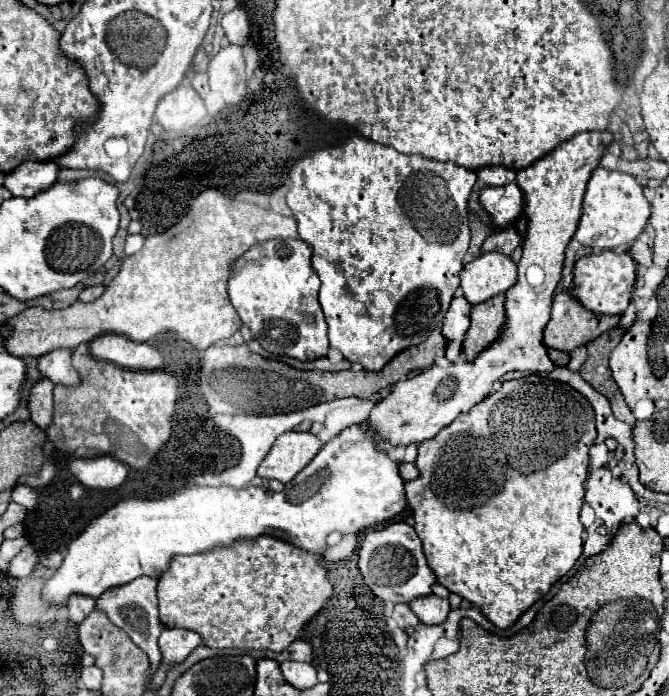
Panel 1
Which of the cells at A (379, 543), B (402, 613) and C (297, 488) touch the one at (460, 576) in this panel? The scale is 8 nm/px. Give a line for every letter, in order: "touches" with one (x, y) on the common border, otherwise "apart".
A: touches (425, 553)
B: apart
C: touches (405, 494)

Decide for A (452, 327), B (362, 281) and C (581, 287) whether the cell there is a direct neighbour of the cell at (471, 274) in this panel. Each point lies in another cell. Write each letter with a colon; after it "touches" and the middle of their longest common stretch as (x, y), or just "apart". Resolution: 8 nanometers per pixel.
A: touches (467, 300)
B: touches (458, 275)
C: apart

